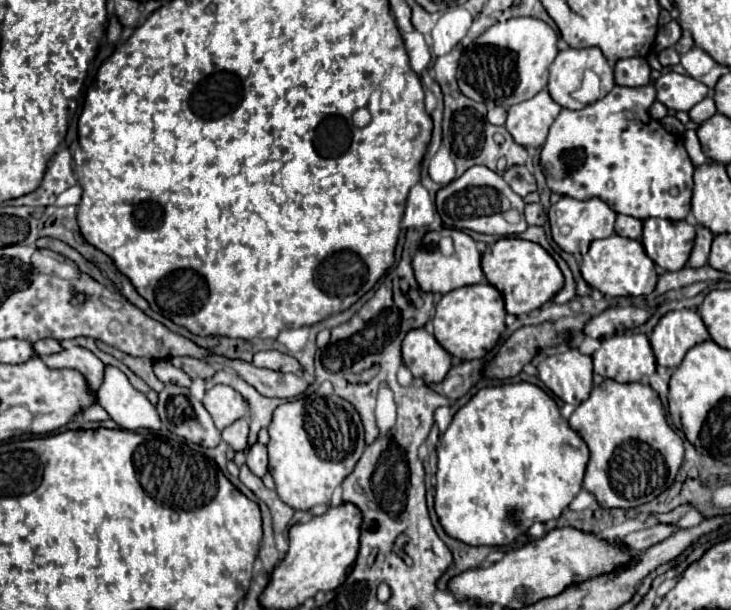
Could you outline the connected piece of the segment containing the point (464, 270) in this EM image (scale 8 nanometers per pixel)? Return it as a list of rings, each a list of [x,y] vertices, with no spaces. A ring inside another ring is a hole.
[[[441,229],[441,231],[431,231],[423,237],[421,247],[413,255],[413,269],[415,269],[415,279],[423,291],[429,293],[449,293],[453,289],[465,287],[465,285],[475,285],[483,281],[483,269],[481,269],[481,253],[475,245],[475,241],[465,233],[457,229]],[[441,237],[453,237],[455,241],[455,255],[445,257],[439,249],[437,243]]]

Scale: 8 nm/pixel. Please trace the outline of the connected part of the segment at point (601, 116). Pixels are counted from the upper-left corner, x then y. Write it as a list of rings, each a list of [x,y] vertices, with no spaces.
[[[615,85],[603,99],[573,111],[563,109],[553,121],[547,141],[541,147],[541,171],[547,179],[547,187],[553,193],[569,195],[579,201],[593,197],[603,199],[613,207],[615,213],[631,215],[637,219],[669,219],[681,221],[691,211],[691,191],[693,191],[693,163],[685,151],[683,139],[665,131],[665,127],[649,115],[649,107],[655,101],[655,87],[621,87]]]

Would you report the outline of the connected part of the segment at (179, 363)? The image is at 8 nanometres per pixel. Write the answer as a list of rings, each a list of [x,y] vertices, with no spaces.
[[[173,357],[171,363],[173,363],[175,367],[179,367],[179,369],[183,369],[191,379],[195,379],[195,377],[209,379],[209,377],[213,377],[213,373],[215,373],[213,365],[209,365],[209,363],[205,363],[205,361],[199,361],[199,359],[193,359],[193,357]]]

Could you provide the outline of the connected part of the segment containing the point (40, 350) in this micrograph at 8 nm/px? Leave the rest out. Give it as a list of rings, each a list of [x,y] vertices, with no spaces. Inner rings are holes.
[[[41,339],[41,341],[33,343],[33,351],[35,351],[37,355],[45,357],[45,355],[51,355],[51,353],[61,351],[61,345],[59,345],[55,339]]]

